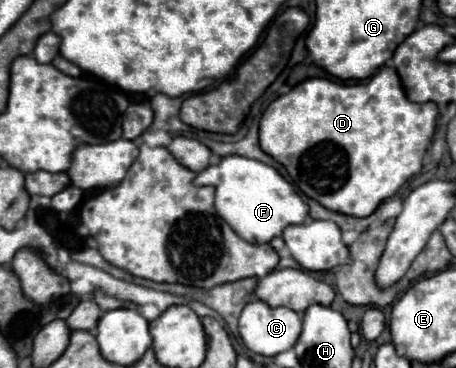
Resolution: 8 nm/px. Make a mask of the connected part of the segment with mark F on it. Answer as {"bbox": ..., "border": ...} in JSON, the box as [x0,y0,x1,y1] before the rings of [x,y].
{"bbox":[194,156,310,244],"border":[[[244,156],[222,158],[220,164],[208,166],[204,172],[200,172],[194,184],[216,188],[216,212],[222,220],[228,220],[240,238],[252,244],[266,244],[272,238],[282,236],[284,228],[304,224],[310,214],[308,204],[276,168]]]}

